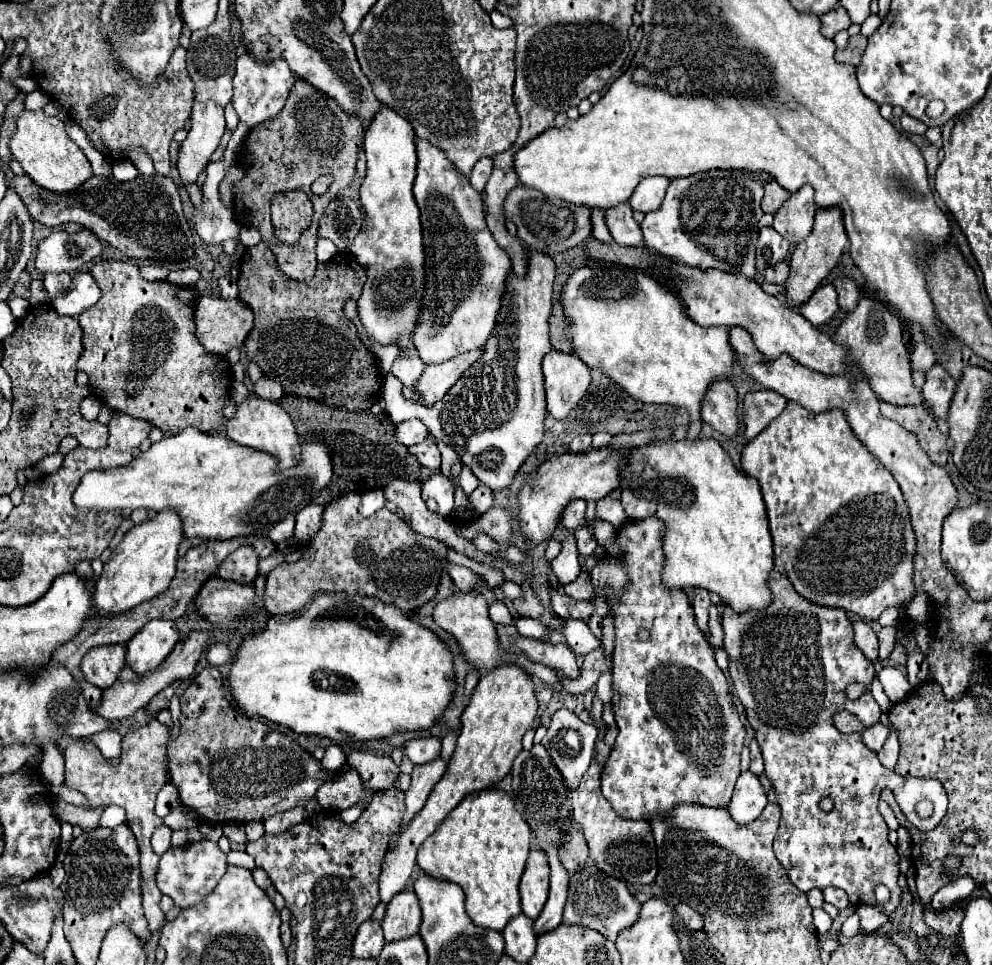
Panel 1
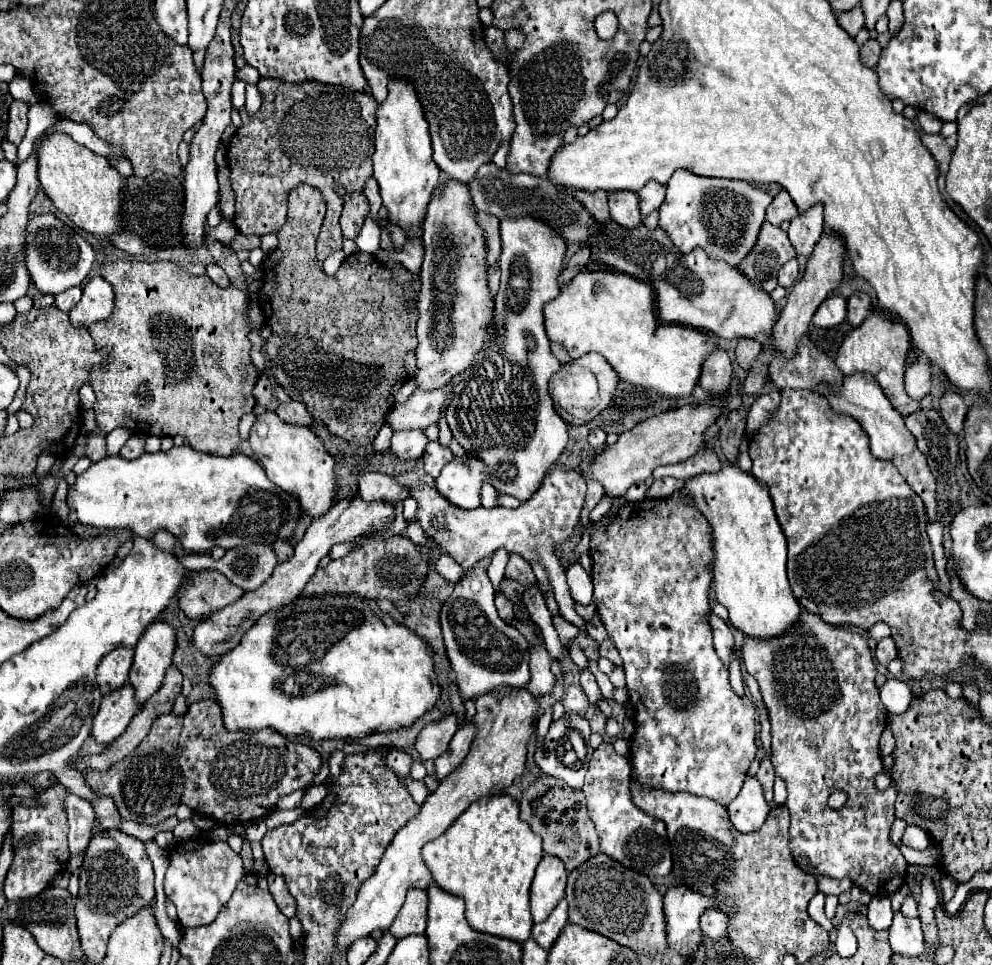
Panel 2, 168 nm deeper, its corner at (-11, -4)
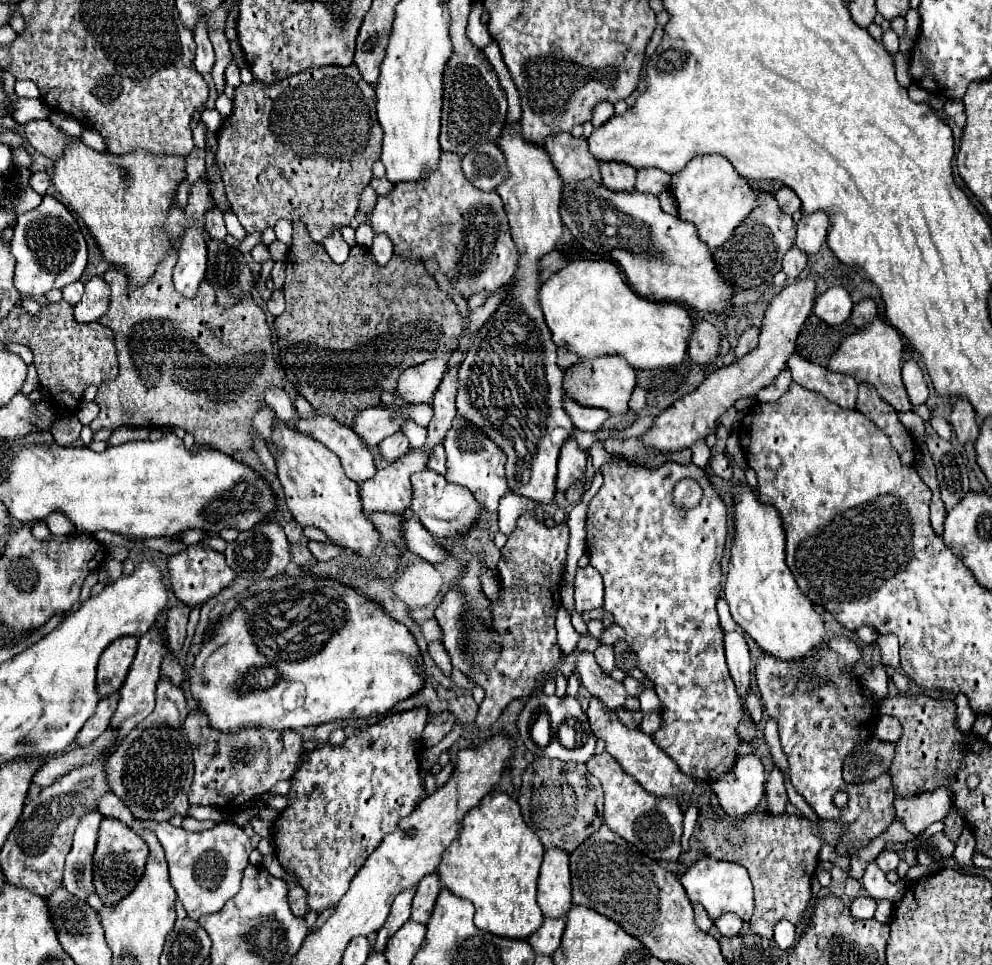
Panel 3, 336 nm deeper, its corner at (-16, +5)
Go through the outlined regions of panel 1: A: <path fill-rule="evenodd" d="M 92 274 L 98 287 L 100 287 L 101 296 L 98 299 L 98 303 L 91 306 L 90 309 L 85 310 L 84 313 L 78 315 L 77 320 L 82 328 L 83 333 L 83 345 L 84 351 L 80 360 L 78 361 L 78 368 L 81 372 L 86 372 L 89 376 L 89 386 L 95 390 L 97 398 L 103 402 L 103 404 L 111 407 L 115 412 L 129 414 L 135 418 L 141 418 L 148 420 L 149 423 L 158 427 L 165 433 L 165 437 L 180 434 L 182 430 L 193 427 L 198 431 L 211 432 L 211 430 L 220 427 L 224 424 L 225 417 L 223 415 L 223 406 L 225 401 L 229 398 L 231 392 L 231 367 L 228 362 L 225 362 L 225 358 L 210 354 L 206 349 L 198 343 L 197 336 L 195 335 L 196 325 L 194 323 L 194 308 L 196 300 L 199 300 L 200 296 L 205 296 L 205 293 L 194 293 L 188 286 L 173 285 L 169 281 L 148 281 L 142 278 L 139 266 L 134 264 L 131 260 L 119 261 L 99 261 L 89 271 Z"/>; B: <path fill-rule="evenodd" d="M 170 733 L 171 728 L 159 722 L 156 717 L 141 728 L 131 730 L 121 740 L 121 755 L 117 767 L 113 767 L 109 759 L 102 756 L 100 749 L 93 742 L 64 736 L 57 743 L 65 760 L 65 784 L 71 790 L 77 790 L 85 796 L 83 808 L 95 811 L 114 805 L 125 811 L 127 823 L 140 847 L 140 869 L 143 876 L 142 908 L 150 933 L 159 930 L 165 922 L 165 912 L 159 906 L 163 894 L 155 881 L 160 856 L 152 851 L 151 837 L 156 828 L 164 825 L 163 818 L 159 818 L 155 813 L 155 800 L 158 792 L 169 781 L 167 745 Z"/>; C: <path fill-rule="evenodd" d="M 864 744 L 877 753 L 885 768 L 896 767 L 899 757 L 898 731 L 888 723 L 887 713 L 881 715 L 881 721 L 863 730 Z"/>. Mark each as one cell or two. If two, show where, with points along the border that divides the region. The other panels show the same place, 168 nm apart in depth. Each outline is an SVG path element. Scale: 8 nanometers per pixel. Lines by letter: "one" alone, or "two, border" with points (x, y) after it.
A: one
B: one
C: two, border (880, 721), (886, 725), (888, 732), (885, 741), (877, 753)

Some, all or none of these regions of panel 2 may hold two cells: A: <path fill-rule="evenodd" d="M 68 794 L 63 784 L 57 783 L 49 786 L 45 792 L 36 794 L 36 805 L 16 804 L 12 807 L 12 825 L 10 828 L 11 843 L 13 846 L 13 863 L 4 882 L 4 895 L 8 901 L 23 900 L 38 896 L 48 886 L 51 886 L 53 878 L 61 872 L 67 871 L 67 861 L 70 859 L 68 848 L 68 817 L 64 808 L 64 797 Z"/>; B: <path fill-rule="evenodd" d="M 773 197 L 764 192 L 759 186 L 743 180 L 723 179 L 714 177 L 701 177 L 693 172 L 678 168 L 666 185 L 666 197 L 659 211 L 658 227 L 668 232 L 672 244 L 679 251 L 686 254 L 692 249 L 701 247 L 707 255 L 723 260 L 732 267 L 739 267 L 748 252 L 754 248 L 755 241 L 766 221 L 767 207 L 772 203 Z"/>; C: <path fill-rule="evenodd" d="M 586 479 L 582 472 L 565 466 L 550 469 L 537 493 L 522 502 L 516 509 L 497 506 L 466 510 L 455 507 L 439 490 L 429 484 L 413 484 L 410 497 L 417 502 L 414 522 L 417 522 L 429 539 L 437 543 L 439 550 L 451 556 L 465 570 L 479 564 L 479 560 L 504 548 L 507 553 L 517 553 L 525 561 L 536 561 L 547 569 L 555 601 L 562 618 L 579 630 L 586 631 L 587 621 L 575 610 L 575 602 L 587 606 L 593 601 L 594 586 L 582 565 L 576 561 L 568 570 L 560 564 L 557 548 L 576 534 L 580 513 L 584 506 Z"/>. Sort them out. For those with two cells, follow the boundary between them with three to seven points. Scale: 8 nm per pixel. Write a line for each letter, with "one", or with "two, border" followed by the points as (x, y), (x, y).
A: one
B: one
C: two, border (566, 571), (565, 580), (568, 592), (574, 602)

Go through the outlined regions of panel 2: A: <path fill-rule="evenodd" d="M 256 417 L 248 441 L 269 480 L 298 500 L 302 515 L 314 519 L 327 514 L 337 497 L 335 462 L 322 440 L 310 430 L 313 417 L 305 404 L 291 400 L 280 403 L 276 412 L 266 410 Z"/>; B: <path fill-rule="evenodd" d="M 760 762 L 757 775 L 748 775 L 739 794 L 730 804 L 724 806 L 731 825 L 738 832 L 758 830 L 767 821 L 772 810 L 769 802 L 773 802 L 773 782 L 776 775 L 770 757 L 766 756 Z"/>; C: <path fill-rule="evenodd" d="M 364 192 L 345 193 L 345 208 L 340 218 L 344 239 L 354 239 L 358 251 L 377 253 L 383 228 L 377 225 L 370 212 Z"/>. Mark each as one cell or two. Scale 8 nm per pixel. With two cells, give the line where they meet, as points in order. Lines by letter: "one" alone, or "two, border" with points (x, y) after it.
A: two, border (276, 412), (286, 423), (305, 425), (309, 429)
B: two, border (756, 776), (761, 784), (764, 798), (768, 803)
C: two, border (369, 215), (364, 219), (355, 238)

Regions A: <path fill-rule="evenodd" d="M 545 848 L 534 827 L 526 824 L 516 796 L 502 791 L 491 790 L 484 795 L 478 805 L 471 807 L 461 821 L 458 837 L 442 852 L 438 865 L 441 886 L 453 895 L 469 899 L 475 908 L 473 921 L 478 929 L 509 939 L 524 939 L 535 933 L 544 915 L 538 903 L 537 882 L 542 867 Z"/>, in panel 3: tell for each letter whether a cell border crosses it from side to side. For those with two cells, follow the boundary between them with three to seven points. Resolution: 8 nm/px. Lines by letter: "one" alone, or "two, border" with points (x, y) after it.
A: one

